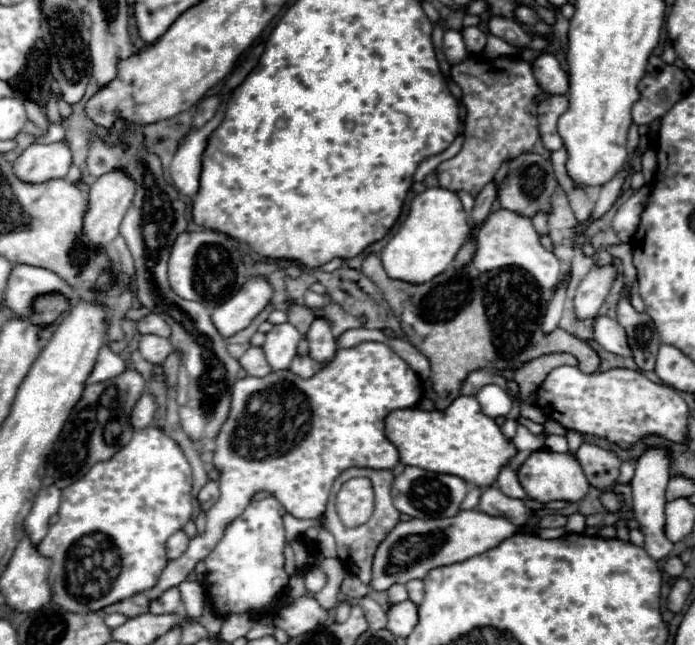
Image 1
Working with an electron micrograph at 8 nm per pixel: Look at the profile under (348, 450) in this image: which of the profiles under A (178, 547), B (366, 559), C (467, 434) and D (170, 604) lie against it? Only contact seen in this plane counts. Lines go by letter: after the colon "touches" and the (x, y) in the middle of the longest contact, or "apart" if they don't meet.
A: touches (183, 552)
B: touches (345, 470)
C: touches (385, 432)
D: touches (164, 592)

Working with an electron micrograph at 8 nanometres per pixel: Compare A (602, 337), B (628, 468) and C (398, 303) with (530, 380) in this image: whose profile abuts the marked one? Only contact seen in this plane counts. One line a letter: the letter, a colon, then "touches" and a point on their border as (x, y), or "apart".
A: apart
B: apart
C: touches (545, 354)

